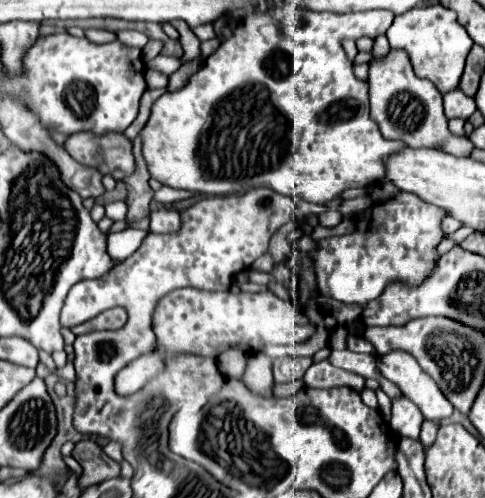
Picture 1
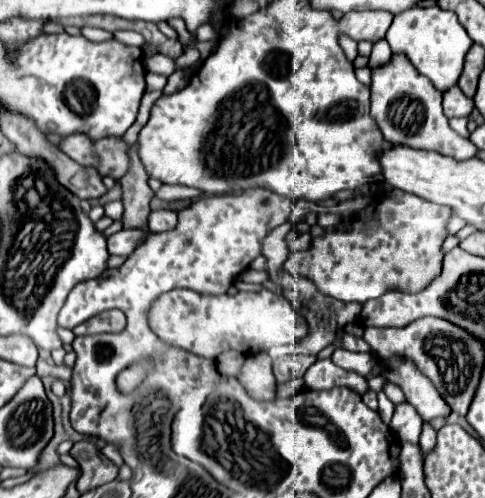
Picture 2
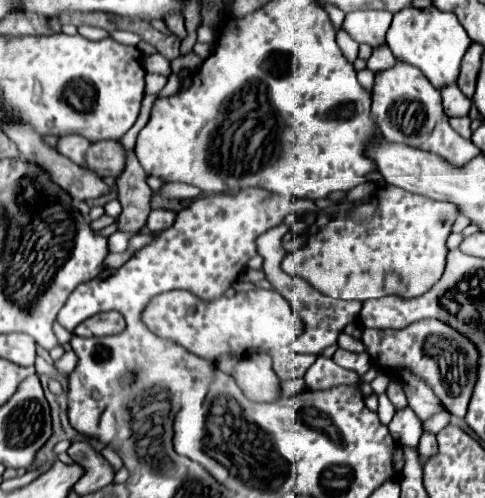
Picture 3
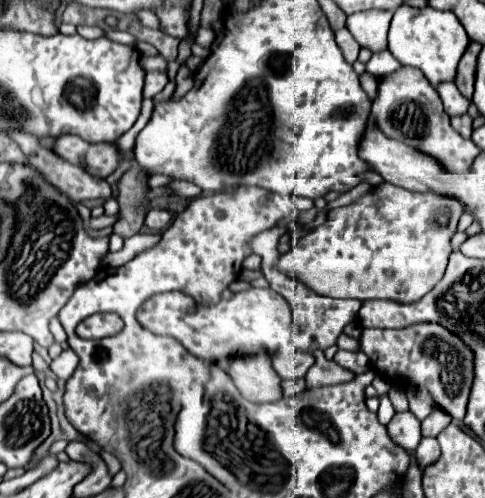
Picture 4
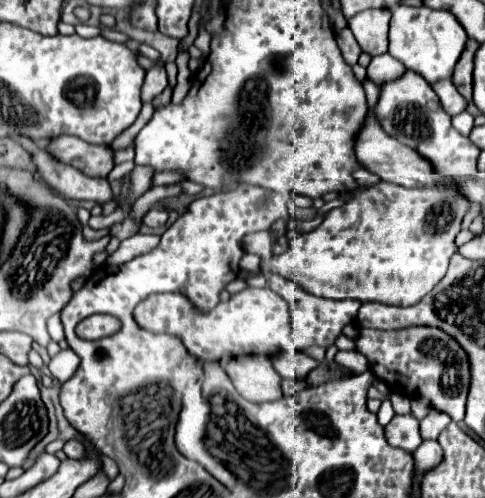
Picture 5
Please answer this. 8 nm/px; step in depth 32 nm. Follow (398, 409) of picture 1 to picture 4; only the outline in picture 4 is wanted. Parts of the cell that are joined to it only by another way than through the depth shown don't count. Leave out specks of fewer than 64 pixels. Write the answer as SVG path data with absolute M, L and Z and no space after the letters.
M410 410L394 414L394 418L390 420L390 424L386 428L388 428L388 434L392 436L392 440L396 440L396 444L400 444L404 450L414 450L422 436L420 420Z

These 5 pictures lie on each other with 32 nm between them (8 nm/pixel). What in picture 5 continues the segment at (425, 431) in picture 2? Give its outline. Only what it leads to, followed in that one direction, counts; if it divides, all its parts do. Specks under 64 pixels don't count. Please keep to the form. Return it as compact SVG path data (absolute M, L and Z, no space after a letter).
M424 440L412 456L414 456L414 462L416 462L418 478L422 478L424 472L428 472L436 464L440 464L440 460L442 460L442 448L440 448L440 444L436 440Z

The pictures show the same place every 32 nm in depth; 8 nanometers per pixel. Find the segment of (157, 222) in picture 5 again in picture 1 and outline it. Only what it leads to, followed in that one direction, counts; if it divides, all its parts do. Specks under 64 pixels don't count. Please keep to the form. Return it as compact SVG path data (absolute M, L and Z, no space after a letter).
M158 210L150 212L150 232L154 234L174 234L182 226L180 212L176 210Z

